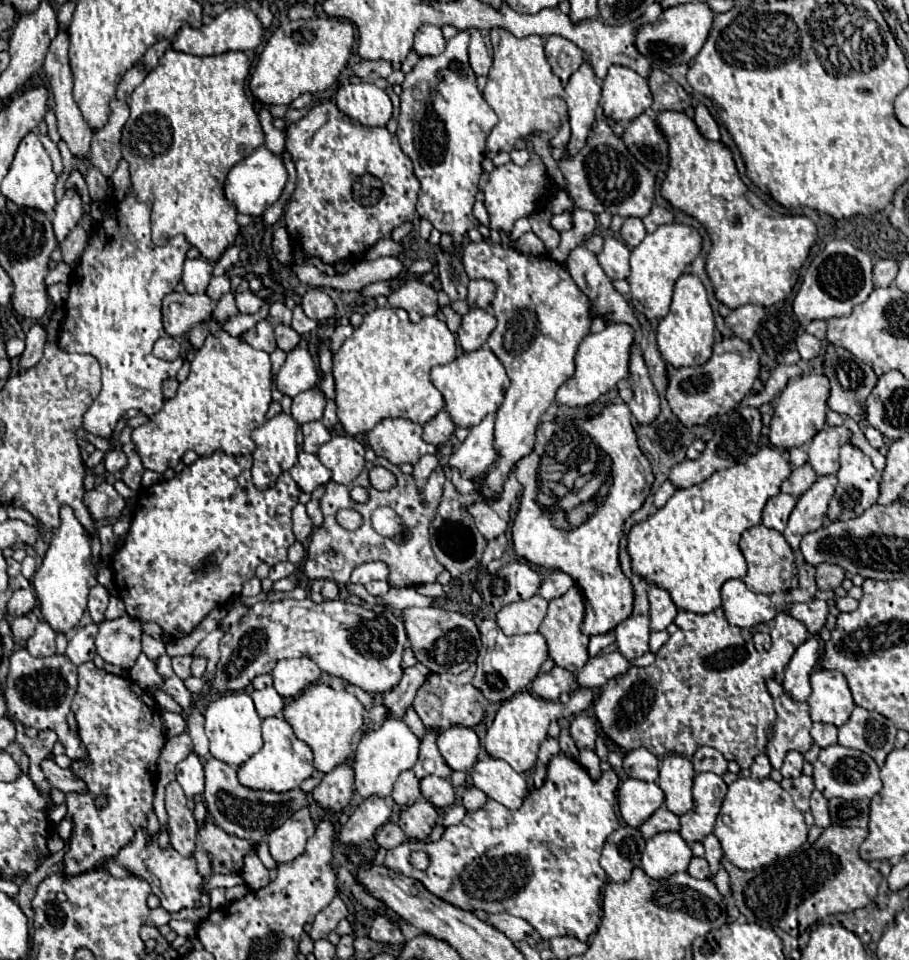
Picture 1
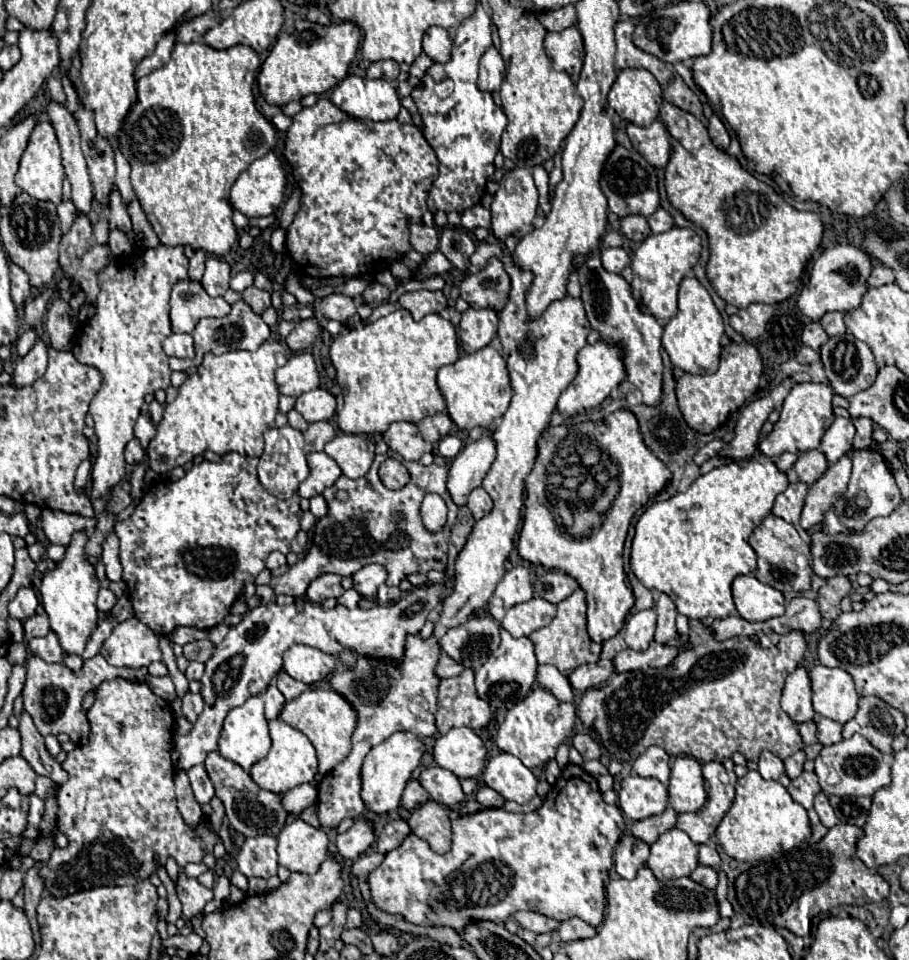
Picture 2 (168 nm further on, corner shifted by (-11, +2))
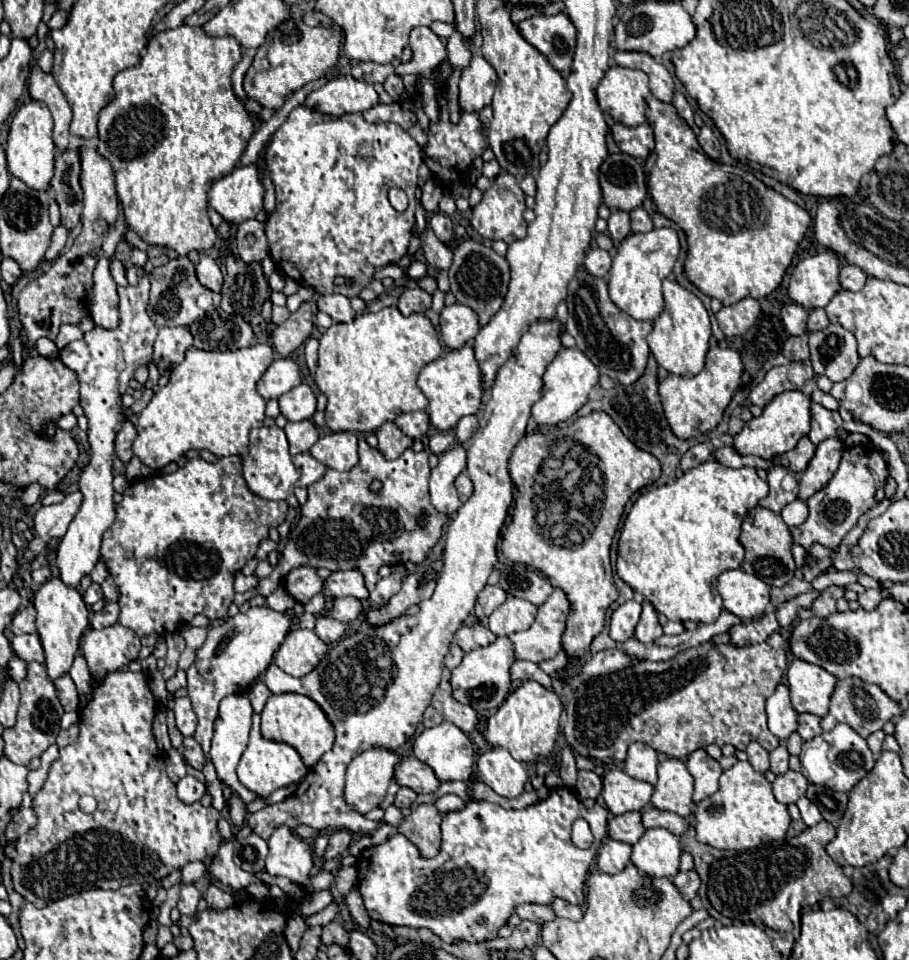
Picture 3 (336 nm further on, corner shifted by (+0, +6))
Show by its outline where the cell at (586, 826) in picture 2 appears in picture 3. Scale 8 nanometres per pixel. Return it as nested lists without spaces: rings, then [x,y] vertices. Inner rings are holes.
[[[560,787],[560,789],[552,789],[550,795],[526,809],[504,809],[496,803],[488,803],[488,801],[468,801],[464,809],[460,811],[452,811],[452,813],[446,813],[442,817],[442,847],[440,847],[440,855],[438,859],[422,859],[420,853],[416,851],[416,847],[400,833],[394,833],[388,843],[382,843],[378,847],[370,847],[370,849],[364,849],[358,857],[358,891],[364,899],[364,905],[366,905],[366,911],[370,915],[370,919],[376,919],[376,921],[382,921],[386,925],[404,925],[404,927],[414,927],[414,929],[420,929],[420,927],[426,927],[426,929],[432,929],[442,941],[446,943],[458,943],[458,941],[470,941],[470,943],[482,943],[482,941],[488,941],[488,939],[496,939],[498,937],[498,929],[502,925],[506,925],[508,917],[514,913],[516,905],[522,905],[522,903],[540,903],[540,905],[550,905],[556,897],[562,897],[570,903],[576,903],[576,905],[584,905],[584,881],[586,881],[586,873],[588,873],[588,867],[592,865],[594,857],[596,857],[596,851],[602,843],[602,839],[606,837],[608,833],[608,809],[602,807],[602,805],[594,805],[592,809],[584,809],[578,801],[578,797],[568,789],[568,787]],[[578,817],[584,817],[588,823],[590,823],[590,829],[594,833],[594,843],[588,847],[588,849],[578,849],[572,839],[570,839],[570,831],[572,831],[572,823],[574,819]]]

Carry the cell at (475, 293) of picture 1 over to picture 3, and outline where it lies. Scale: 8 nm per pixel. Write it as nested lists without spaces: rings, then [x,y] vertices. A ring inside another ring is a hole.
[[[464,239],[454,247],[454,261],[448,269],[448,279],[450,279],[450,291],[454,293],[456,301],[474,309],[480,327],[484,327],[504,301],[506,287],[510,281],[510,269],[506,259],[498,255],[492,247],[486,247],[484,243],[472,239]]]

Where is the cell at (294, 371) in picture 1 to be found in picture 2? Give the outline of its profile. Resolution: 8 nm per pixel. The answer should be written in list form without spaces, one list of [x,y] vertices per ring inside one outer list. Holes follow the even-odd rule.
[[[265,341],[257,351],[229,351],[223,355],[207,353],[197,373],[189,375],[179,387],[177,399],[165,407],[157,435],[149,443],[149,467],[155,473],[167,473],[189,463],[195,455],[201,455],[207,449],[217,455],[237,451],[241,455],[259,457],[263,453],[263,433],[275,427],[279,391],[283,395],[299,397],[301,393],[317,389],[321,383],[311,353],[297,353],[289,357],[287,363],[285,361],[287,351],[275,341]]]

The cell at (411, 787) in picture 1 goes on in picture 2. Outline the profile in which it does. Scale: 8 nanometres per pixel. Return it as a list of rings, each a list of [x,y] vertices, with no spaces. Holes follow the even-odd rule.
[[[409,779],[403,791],[403,797],[401,797],[401,805],[411,811],[417,805],[423,805],[427,801],[429,801],[429,793],[423,789],[423,785],[417,779]]]

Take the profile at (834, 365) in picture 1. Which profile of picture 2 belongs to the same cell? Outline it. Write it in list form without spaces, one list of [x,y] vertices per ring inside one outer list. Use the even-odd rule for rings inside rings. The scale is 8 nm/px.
[[[847,333],[829,337],[821,347],[821,361],[829,383],[845,399],[861,389],[869,389],[879,371],[871,349]]]

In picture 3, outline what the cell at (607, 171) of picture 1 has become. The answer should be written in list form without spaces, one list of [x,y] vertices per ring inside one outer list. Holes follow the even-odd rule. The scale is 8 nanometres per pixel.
[[[626,153],[608,155],[600,167],[600,187],[610,209],[632,211],[646,197],[644,163]]]

